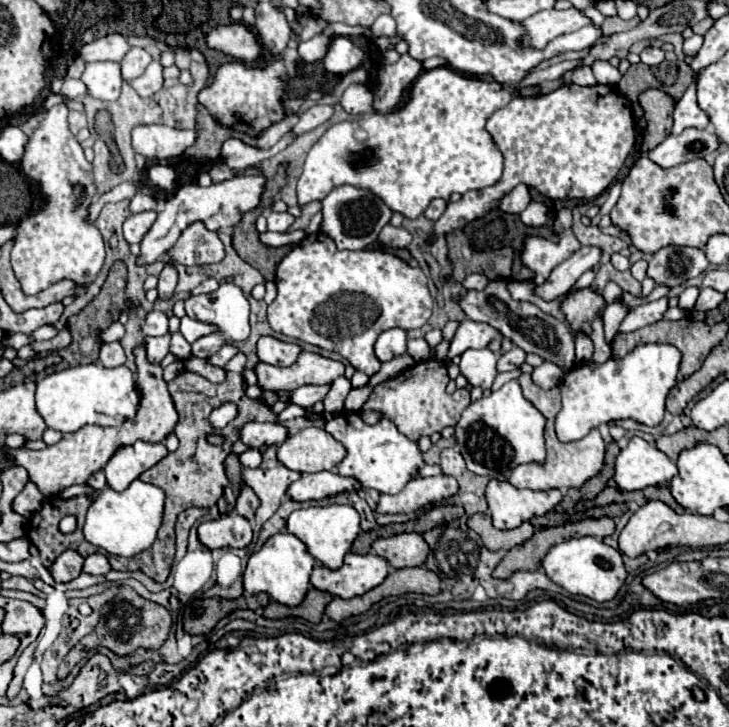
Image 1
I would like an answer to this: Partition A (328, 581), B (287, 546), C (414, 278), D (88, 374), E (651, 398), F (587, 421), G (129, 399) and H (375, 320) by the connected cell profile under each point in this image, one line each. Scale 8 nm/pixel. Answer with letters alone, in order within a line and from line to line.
A
B
C H
D G
E F

